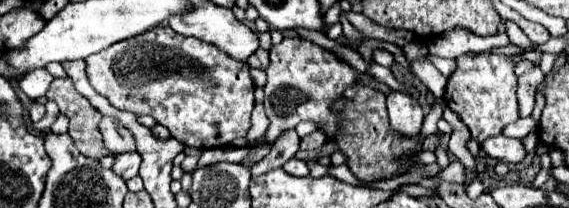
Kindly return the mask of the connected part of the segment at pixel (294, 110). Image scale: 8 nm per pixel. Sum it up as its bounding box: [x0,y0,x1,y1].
[243,37,357,169]

